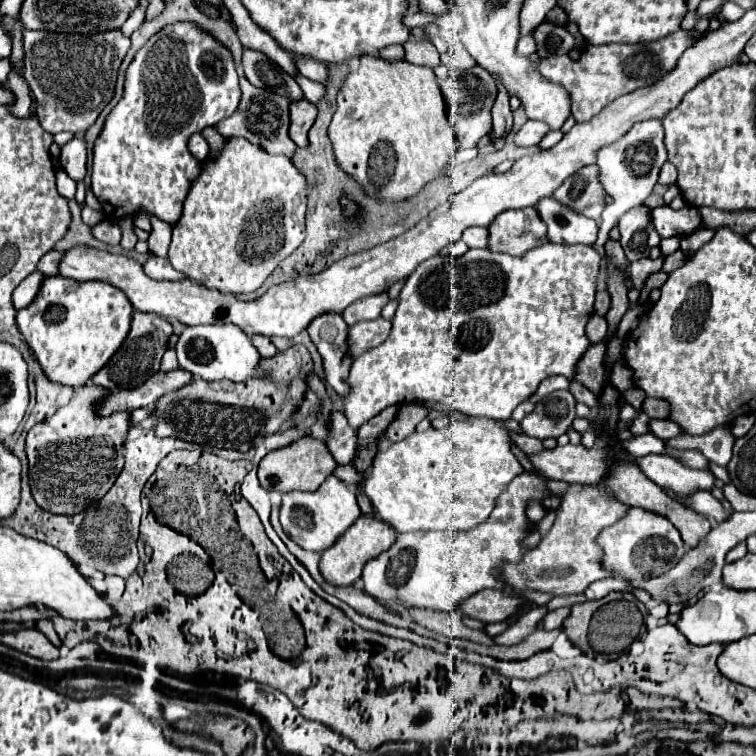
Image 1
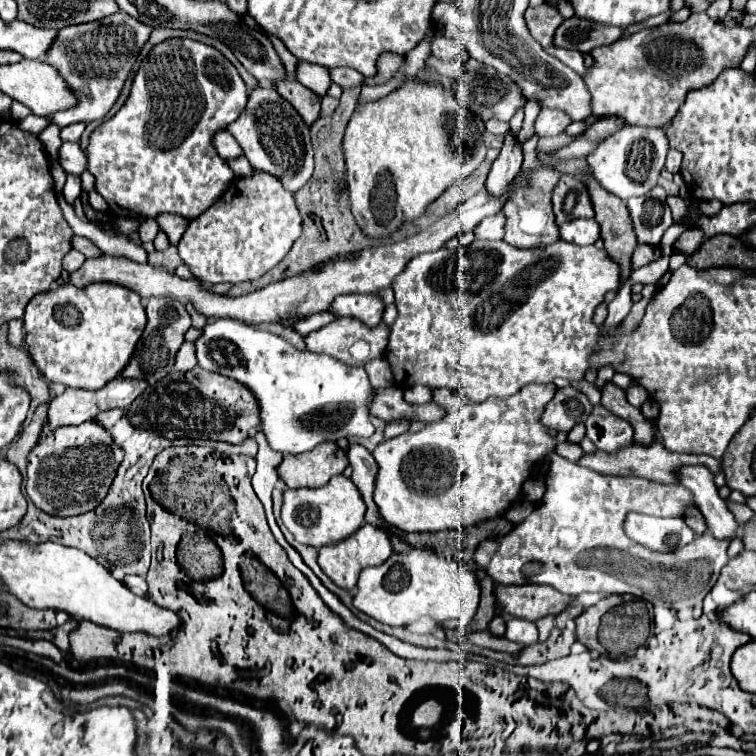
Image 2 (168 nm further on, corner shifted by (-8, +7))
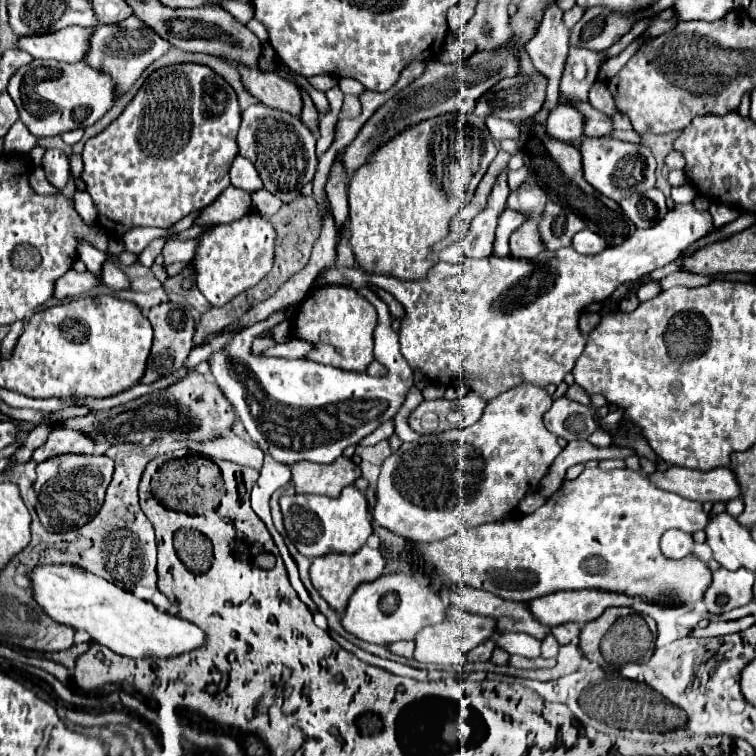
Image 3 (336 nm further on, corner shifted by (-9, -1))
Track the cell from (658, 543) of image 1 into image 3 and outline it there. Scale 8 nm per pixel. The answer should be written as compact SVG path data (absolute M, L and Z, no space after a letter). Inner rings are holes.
M670 529L660 539L660 549L668 559L682 559L694 551L694 541L690 533Z

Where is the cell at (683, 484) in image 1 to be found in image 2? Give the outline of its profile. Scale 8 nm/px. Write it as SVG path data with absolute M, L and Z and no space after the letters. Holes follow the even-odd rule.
M685 465L685 467L681 467L677 471L677 483L691 491L695 505L701 509L701 513L703 513L703 517L707 521L707 527L709 527L709 531L715 537L719 537L719 539L735 539L735 537L741 537L739 535L739 523L733 519L733 515L727 509L725 501L717 493L717 485L715 485L713 471L709 471L705 465Z

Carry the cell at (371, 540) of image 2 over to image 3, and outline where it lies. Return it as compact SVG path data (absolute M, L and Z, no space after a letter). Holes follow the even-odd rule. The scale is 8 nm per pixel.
M364 545L356 555L324 555L324 559L312 559L310 579L312 579L314 589L322 595L322 599L336 613L342 615L346 609L346 603L348 603L350 595L356 591L356 587L378 579L382 575L382 569L384 569L384 559L382 559L380 551Z

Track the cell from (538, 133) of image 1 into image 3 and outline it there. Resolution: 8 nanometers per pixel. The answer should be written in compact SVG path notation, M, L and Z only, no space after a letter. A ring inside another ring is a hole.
M558 105L550 111L550 117L546 119L548 135L560 141L574 141L584 135L584 123L586 117L570 105Z

